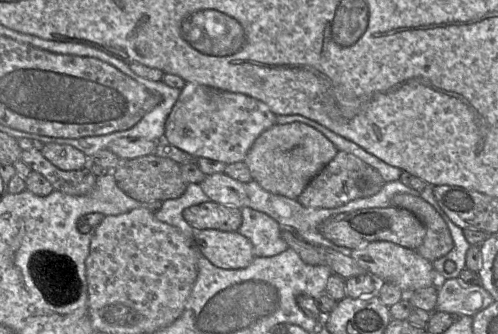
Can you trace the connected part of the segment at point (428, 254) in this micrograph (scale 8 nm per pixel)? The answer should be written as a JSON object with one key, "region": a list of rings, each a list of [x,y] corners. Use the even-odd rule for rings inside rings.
{"region":[[[396,194],[391,200],[393,207],[403,208],[413,213],[425,226],[426,234],[417,253],[429,262],[448,254],[454,247],[450,231],[438,212],[421,197]]]}

